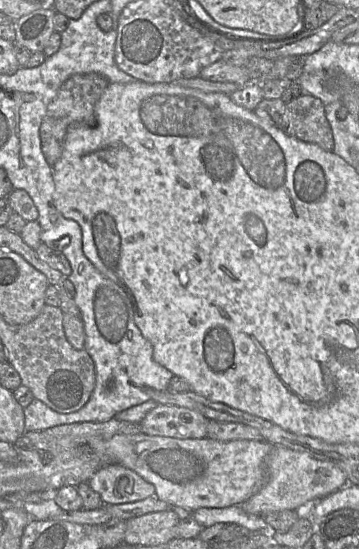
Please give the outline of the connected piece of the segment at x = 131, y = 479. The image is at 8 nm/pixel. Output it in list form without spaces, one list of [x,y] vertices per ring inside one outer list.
[[[118,464],[102,466],[87,482],[97,492],[105,505],[140,501],[155,495],[155,487],[131,469]]]

